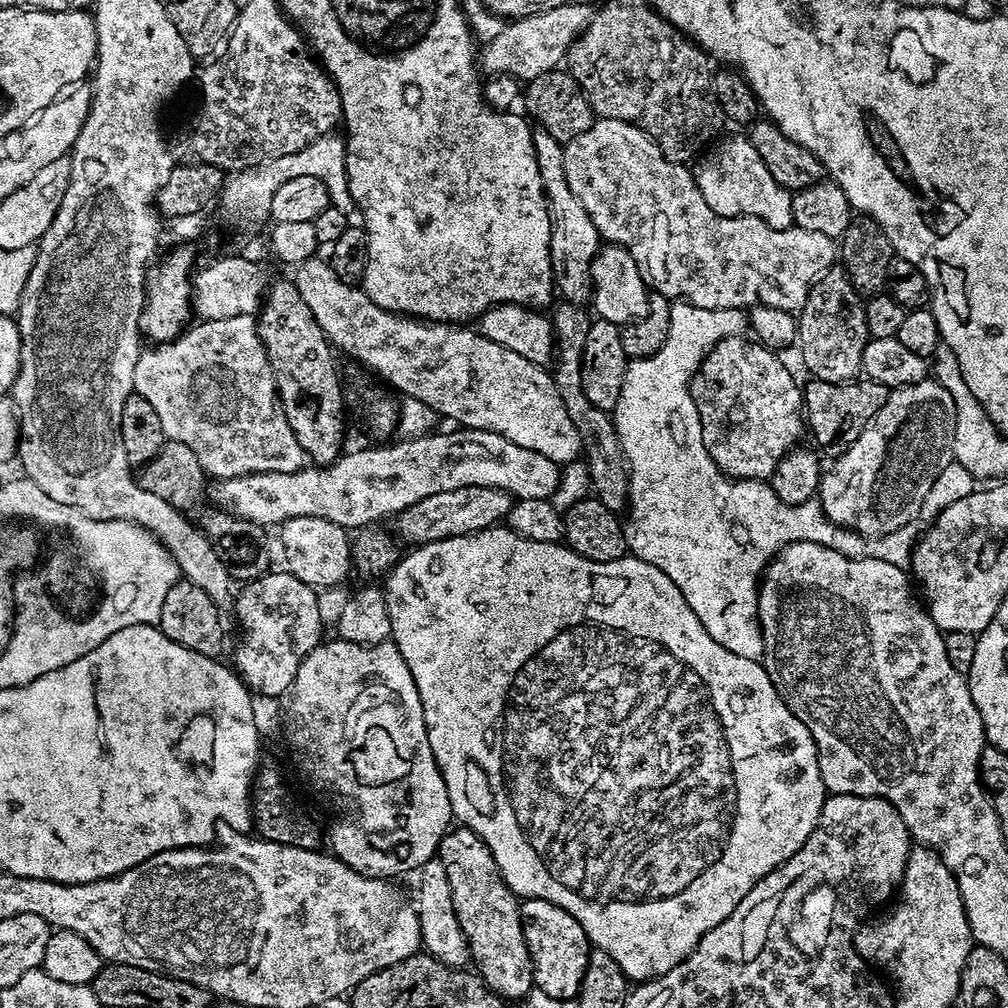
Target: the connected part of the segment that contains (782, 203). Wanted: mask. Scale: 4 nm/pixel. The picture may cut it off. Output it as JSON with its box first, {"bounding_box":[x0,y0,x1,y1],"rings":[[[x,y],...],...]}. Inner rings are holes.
{"bounding_box":[694,136,793,230],"rings":[[[736,136],[711,148],[699,157],[694,168],[696,185],[710,210],[719,216],[753,216],[774,230],[793,227],[793,193],[770,178],[770,170],[766,170],[766,162],[758,158],[758,150],[754,150],[751,139]]]}

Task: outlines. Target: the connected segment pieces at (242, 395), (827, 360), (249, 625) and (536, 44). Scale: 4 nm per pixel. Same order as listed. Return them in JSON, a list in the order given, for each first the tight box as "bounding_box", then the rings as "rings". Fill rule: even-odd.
[{"bounding_box":[134,316,300,480],"rings":[[[240,316],[234,318],[224,318],[221,321],[205,320],[196,322],[196,325],[181,332],[175,340],[168,343],[161,343],[155,350],[157,352],[141,351],[138,358],[138,366],[134,366],[134,392],[135,395],[146,398],[150,406],[154,406],[154,414],[158,414],[158,422],[162,422],[162,430],[168,440],[176,436],[178,432],[188,428],[184,422],[196,422],[196,432],[210,434],[212,426],[212,444],[208,440],[208,446],[202,446],[200,454],[194,454],[198,462],[203,466],[205,473],[209,477],[225,480],[235,476],[250,476],[254,470],[246,470],[256,466],[259,472],[273,472],[274,474],[290,474],[300,470],[296,465],[296,447],[299,446],[298,439],[294,436],[294,431],[290,428],[290,423],[283,413],[283,406],[280,405],[279,395],[276,393],[274,374],[271,373],[270,362],[267,360],[266,350],[259,340],[259,333],[256,330],[256,320],[251,316]],[[232,426],[252,426],[250,432],[256,438],[252,440],[264,440],[264,448],[270,446],[270,452],[266,452],[264,460],[276,460],[276,464],[232,464],[232,446],[228,440],[232,440]]]},{"bounding_box":[798,266,870,384],"rings":[[[833,266],[810,290],[806,302],[798,313],[798,347],[804,364],[808,367],[808,376],[822,382],[846,384],[857,379],[862,372],[862,350],[866,350],[870,337],[866,330],[864,300],[852,288],[852,283],[843,267]]]},{"bounding_box":[234,570,324,697],"rings":[[[268,570],[247,581],[235,593],[234,615],[244,637],[236,648],[234,668],[257,697],[283,697],[306,654],[322,643],[320,631],[324,620],[320,617],[320,600],[316,596],[319,596],[317,589],[287,570]]]},{"bounding_box":[479,2,591,84],"rings":[[[574,2],[570,6],[555,7],[554,10],[507,23],[498,37],[482,46],[481,54],[479,51],[479,71],[486,76],[511,76],[524,84],[544,73],[555,71],[565,61],[569,47],[591,20],[591,9],[579,4]]]}]

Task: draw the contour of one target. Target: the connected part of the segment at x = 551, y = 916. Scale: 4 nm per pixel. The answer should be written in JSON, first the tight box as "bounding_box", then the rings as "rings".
{"bounding_box":[520,900,590,1000],"rings":[[[524,900],[520,906],[520,921],[530,950],[535,987],[552,998],[576,1000],[590,951],[590,941],[582,926],[566,910],[545,900]]]}

